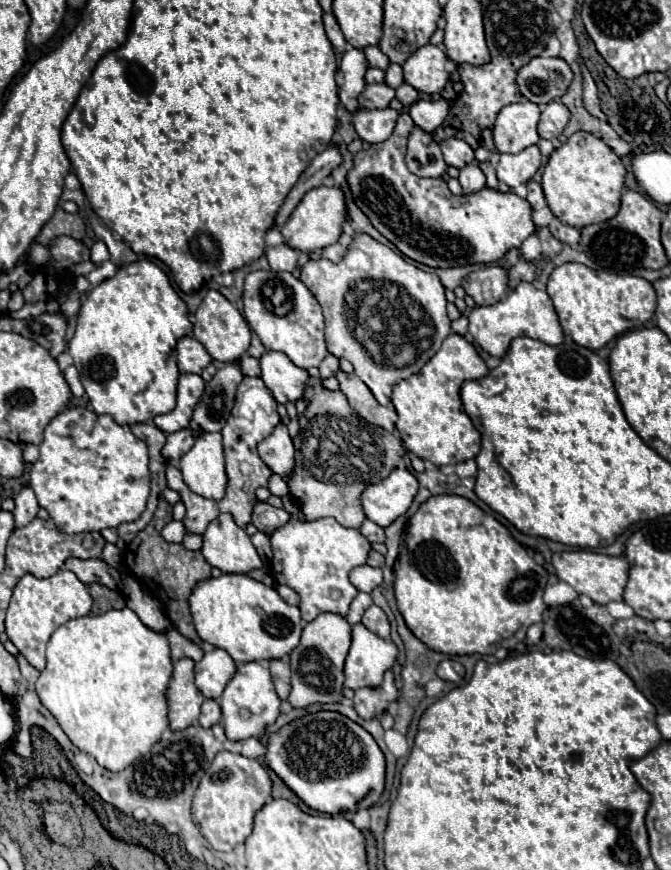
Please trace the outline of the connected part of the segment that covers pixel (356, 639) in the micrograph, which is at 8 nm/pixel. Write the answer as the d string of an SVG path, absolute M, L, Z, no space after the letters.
M361 622L355 624L351 650L345 660L345 686L353 690L379 686L383 674L395 666L397 654L399 650L391 640L379 638Z

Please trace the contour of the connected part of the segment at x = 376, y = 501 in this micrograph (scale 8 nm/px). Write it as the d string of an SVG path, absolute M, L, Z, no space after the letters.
M395 468L381 484L373 484L361 494L365 516L381 528L387 528L409 510L417 488L419 484L407 468Z

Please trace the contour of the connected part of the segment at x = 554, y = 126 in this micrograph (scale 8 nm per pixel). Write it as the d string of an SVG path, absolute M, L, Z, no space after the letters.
M553 100L553 102L547 104L545 110L541 112L539 136L545 138L545 140L557 138L557 136L563 132L563 128L569 124L569 118L571 118L569 108L567 108L563 102Z

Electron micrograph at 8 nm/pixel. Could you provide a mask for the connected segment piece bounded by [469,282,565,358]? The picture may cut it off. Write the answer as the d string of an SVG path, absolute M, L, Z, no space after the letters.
M521 282L503 302L493 306L475 306L469 314L469 334L485 352L497 358L503 358L511 346L511 340L519 336L531 336L533 340L541 340L549 346L561 344L565 336L549 294L529 282Z

